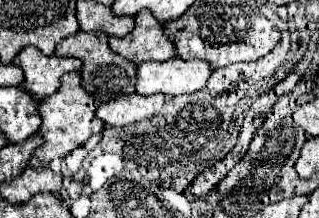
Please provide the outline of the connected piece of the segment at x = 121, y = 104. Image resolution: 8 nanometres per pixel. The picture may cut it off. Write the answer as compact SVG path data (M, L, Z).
M134 92L118 96L118 100L96 104L96 116L110 126L126 126L140 122L144 118L152 118L164 106L164 100L166 100L164 94L140 96Z

